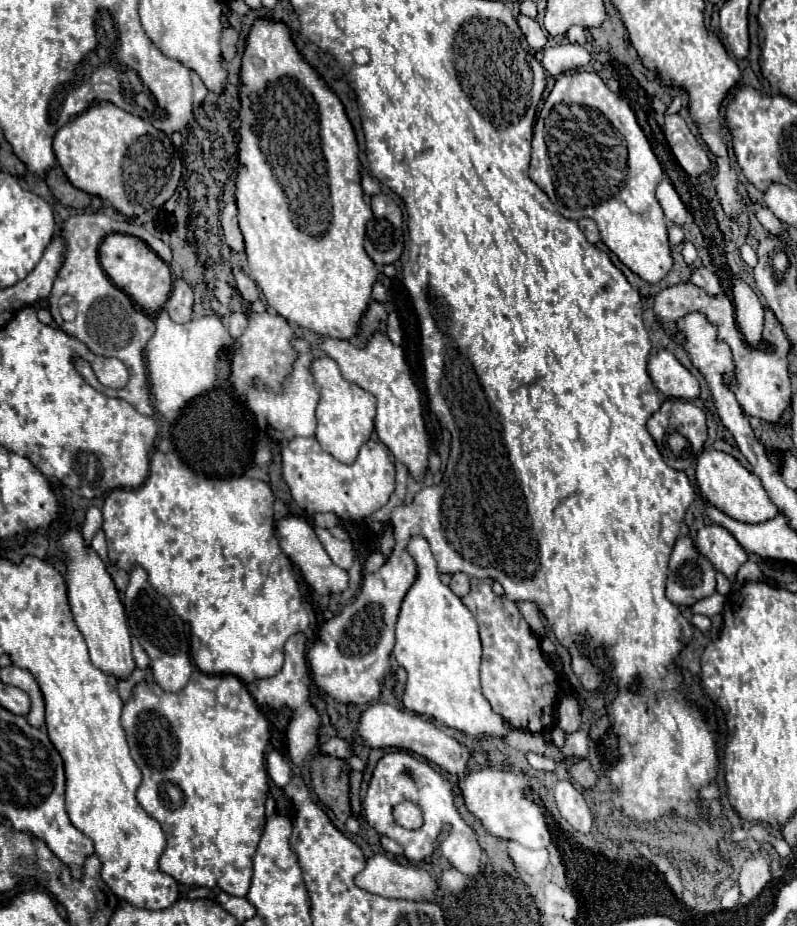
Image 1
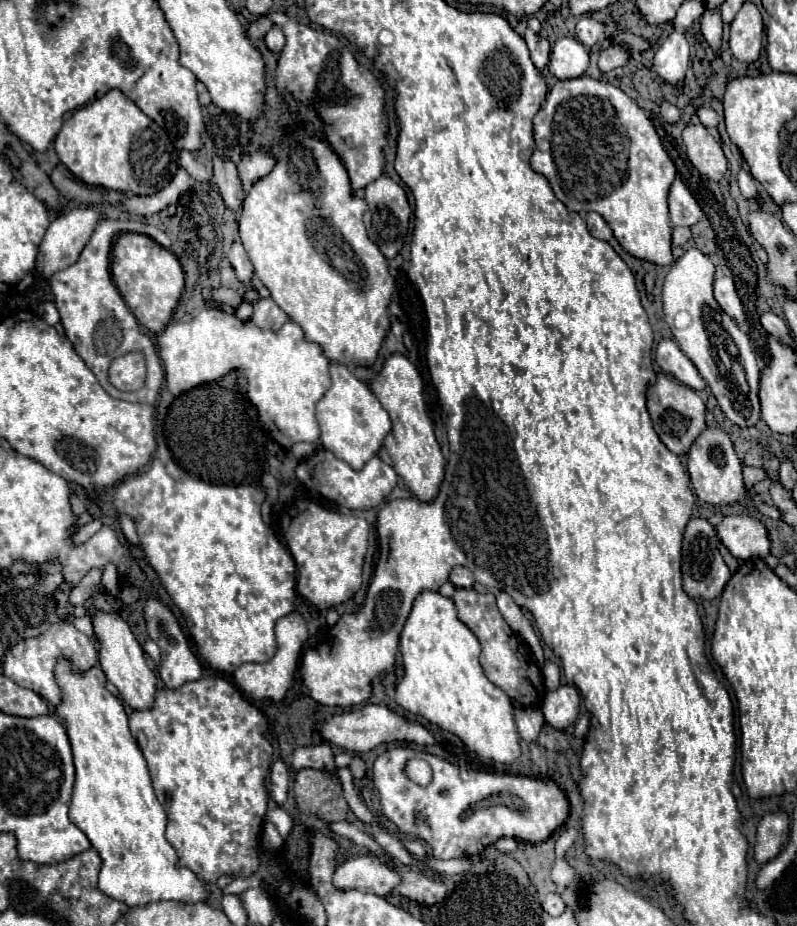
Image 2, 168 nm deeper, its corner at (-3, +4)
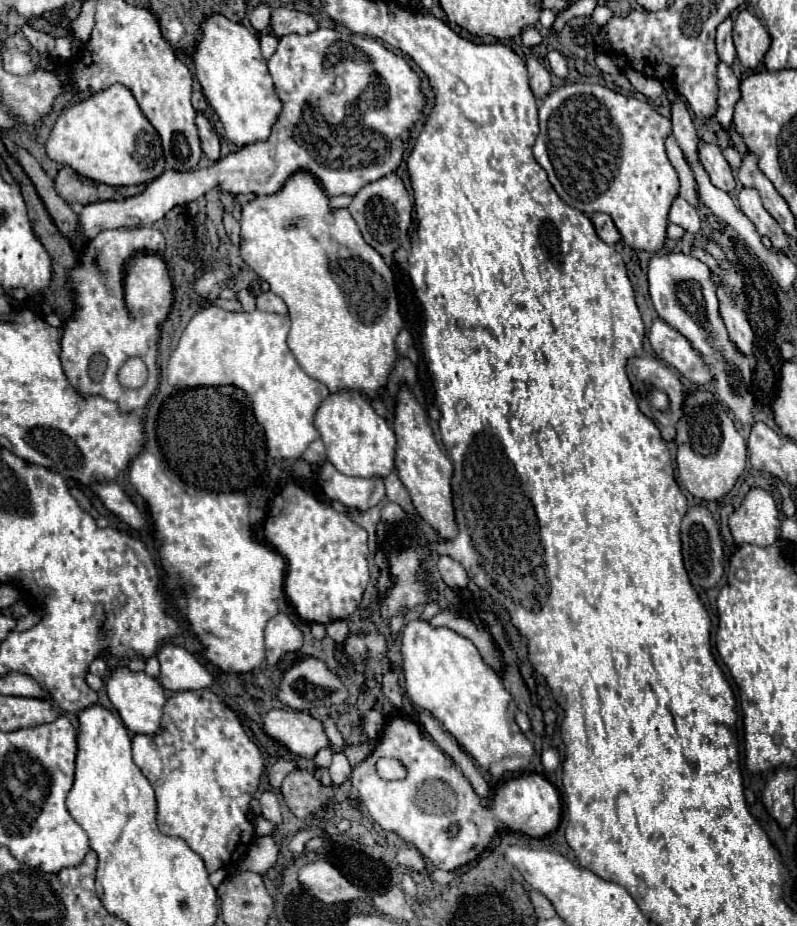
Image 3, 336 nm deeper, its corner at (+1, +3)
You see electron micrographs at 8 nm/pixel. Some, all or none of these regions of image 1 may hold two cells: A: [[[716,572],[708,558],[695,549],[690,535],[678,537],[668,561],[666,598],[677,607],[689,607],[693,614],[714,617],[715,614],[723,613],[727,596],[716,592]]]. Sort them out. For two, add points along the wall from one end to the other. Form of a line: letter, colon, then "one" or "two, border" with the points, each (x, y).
A: two, border (716, 593), (698, 599), (689, 607)

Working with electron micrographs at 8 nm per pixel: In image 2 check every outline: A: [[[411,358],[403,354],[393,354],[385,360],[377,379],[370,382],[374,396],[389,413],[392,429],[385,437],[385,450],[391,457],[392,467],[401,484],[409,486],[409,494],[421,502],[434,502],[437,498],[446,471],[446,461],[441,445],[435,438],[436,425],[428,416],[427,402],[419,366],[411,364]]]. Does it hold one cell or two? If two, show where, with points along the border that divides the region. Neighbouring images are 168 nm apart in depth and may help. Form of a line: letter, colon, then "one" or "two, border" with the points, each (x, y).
A: one

